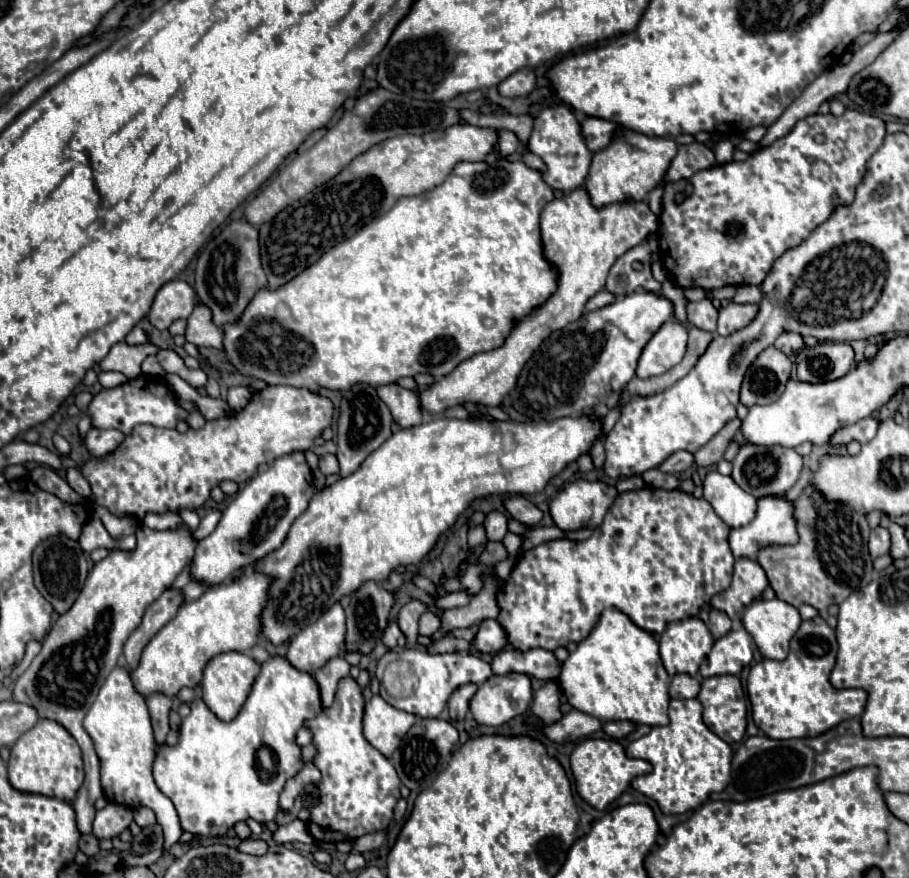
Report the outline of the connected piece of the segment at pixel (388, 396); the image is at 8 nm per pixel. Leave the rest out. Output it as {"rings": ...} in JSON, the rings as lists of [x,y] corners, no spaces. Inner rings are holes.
{"rings":[[[390,383],[390,385],[378,387],[378,397],[388,405],[394,421],[402,429],[422,423],[424,411],[422,411],[420,399],[416,397],[414,391],[408,391],[408,389],[402,389],[402,387]]]}

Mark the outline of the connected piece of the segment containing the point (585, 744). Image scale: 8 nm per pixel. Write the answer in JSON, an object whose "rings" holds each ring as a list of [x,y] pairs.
{"rings":[[[586,739],[576,745],[570,755],[572,773],[576,779],[578,795],[590,803],[594,809],[606,809],[614,799],[618,799],[626,787],[632,783],[634,777],[650,773],[652,765],[644,759],[630,759],[624,753],[624,747],[618,741],[608,739]]]}

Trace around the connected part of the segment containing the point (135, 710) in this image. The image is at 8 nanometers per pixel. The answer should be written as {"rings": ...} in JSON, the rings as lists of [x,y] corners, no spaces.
{"rings":[[[126,667],[112,669],[104,685],[100,687],[96,701],[92,703],[90,711],[84,717],[84,729],[92,737],[96,755],[100,759],[100,781],[106,799],[132,809],[140,805],[154,809],[158,823],[164,829],[164,839],[166,839],[164,847],[170,849],[184,831],[180,827],[180,819],[174,809],[174,803],[156,787],[152,779],[152,763],[156,759],[158,745],[152,733],[146,701],[134,689],[130,671]]]}

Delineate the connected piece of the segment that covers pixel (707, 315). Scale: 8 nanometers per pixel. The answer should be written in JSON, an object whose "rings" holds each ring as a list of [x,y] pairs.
{"rings":[[[702,299],[696,303],[688,305],[688,321],[704,331],[716,331],[716,321],[718,321],[718,311],[712,305],[710,299]]]}

